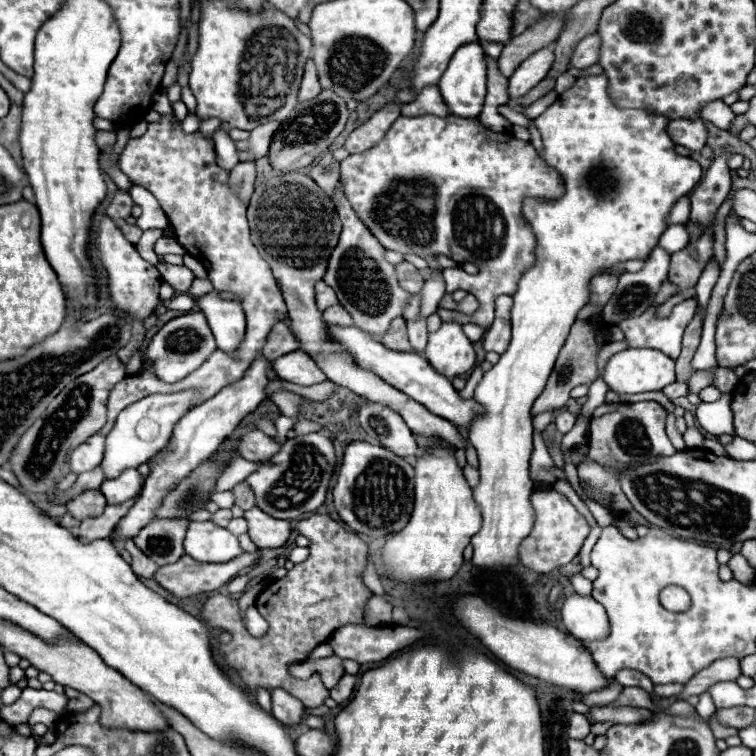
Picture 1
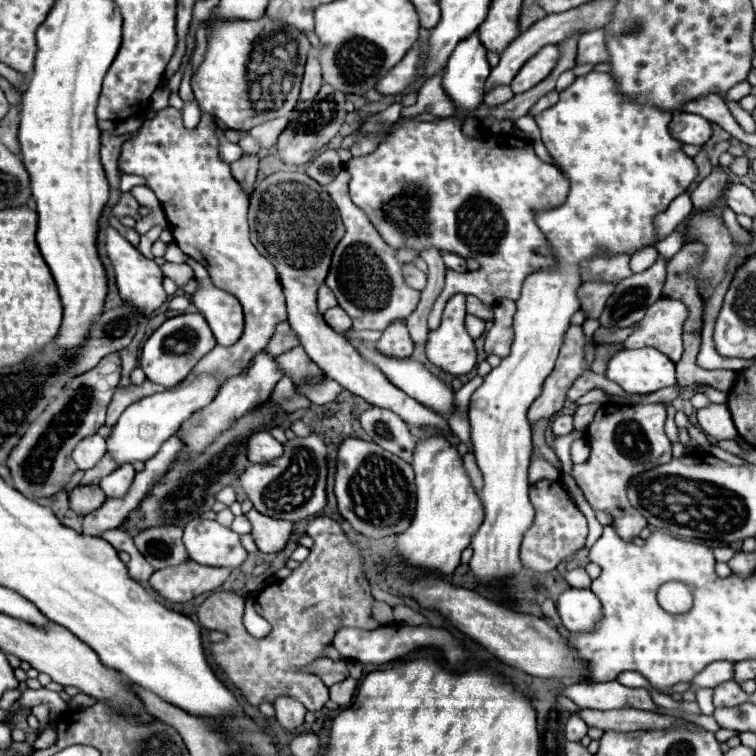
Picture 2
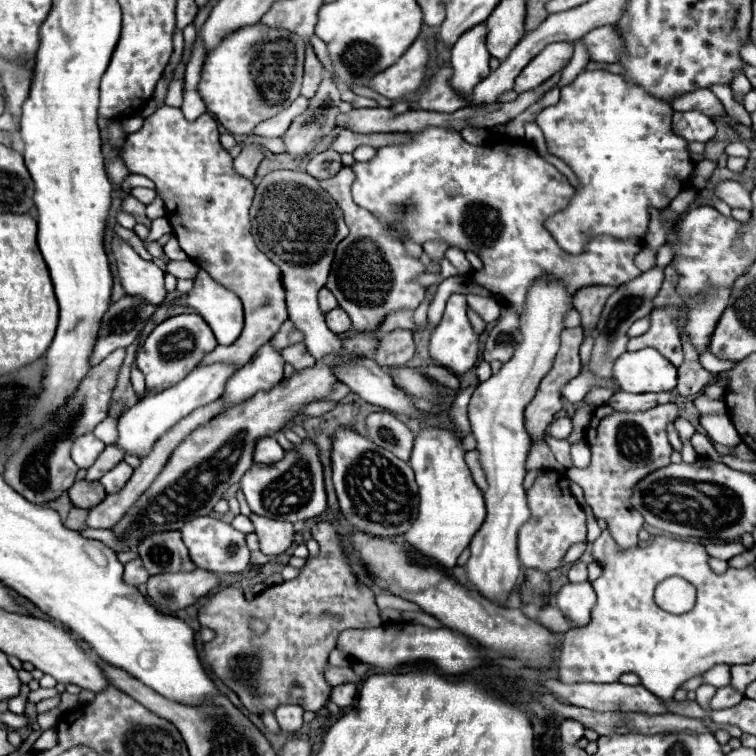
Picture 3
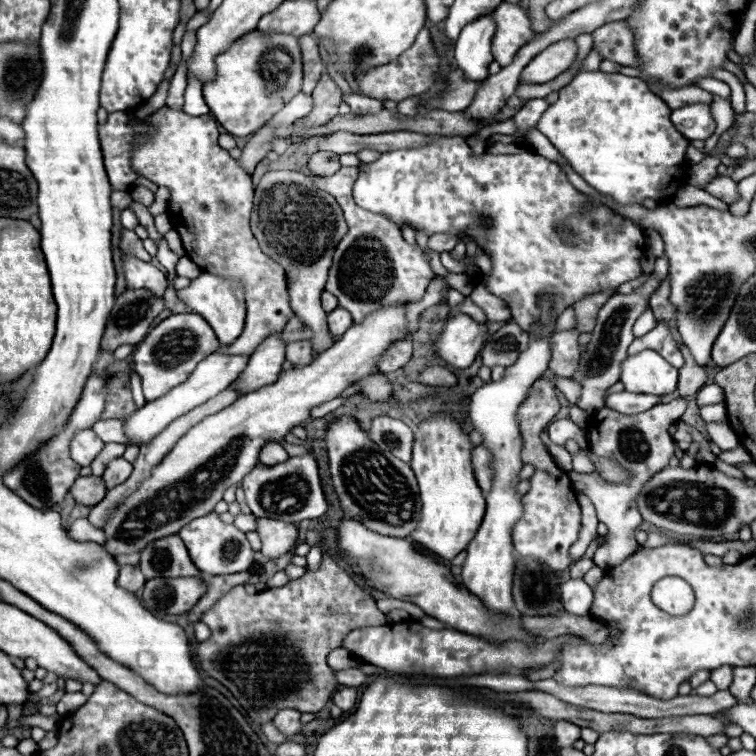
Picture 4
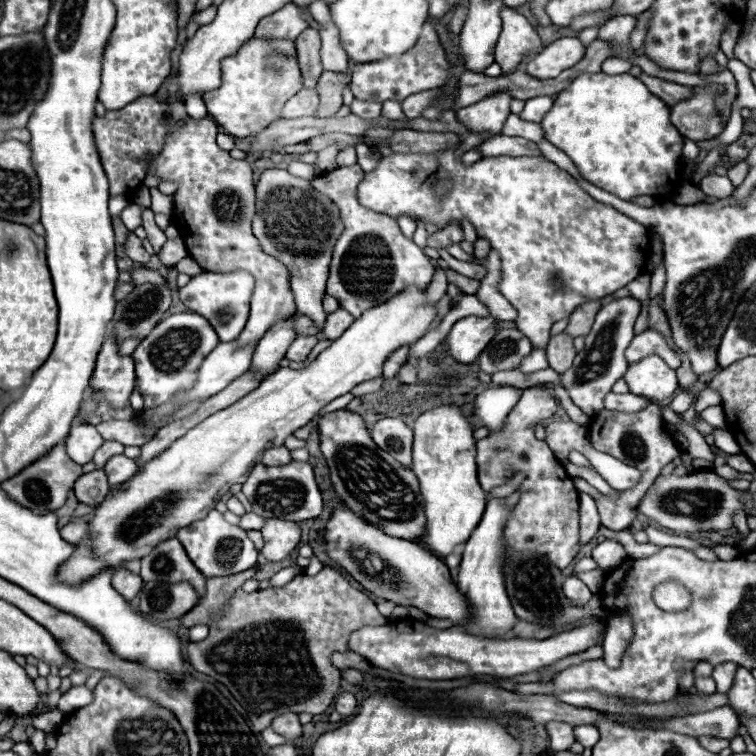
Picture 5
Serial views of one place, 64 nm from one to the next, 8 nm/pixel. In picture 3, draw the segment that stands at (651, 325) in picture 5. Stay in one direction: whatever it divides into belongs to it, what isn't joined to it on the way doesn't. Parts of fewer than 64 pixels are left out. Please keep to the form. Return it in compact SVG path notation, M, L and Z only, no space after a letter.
M670 264L666 270L664 270L666 278L664 278L664 284L660 288L660 292L656 294L654 298L654 308L664 308L664 306L672 306L672 304L680 304L680 296L676 294L676 280L678 280L678 274L674 270L674 264Z

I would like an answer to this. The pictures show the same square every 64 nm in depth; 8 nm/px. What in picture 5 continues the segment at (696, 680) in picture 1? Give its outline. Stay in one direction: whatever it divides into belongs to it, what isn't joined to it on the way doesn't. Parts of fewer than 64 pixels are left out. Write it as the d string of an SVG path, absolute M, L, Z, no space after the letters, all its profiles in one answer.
M732 662L714 666L712 678L714 678L716 684L718 684L718 692L726 692L726 690L732 686L732 680L734 680L736 670L738 670L738 664L732 664Z

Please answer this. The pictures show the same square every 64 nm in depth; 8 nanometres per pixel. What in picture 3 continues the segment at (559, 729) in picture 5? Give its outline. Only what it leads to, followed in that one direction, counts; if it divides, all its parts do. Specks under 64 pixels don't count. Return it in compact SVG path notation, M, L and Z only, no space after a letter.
M564 720L560 724L560 736L562 736L562 742L564 744L576 744L582 736L584 736L584 726L576 720Z

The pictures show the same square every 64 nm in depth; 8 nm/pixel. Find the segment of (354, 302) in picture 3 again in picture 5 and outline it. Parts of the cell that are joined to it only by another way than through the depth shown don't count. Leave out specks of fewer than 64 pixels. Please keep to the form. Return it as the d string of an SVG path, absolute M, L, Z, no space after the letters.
M358 164L336 168L312 180L314 190L320 190L328 198L332 198L332 202L336 202L340 218L344 222L342 238L338 238L334 246L326 294L336 296L340 306L348 310L354 318L358 318L364 310L386 302L410 284L418 288L428 286L436 272L436 266L422 252L422 248L418 248L410 238L402 234L396 218L388 218L386 214L370 212L368 208L360 206L356 186L362 180L364 172Z

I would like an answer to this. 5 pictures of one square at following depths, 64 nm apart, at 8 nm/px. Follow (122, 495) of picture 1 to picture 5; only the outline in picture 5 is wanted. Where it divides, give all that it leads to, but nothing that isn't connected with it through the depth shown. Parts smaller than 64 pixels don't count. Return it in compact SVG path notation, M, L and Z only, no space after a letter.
M118 454L116 458L110 458L106 462L104 470L108 474L108 482L114 486L120 482L126 482L138 470L138 466L136 466L136 460L130 460L124 454Z

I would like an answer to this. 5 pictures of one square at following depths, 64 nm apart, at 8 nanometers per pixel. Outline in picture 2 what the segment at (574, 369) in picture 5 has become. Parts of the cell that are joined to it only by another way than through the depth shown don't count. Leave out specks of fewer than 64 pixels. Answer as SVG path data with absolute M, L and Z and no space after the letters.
M658 258L648 270L616 284L600 316L602 328L628 328L644 318L646 310L660 298L666 280L666 260Z

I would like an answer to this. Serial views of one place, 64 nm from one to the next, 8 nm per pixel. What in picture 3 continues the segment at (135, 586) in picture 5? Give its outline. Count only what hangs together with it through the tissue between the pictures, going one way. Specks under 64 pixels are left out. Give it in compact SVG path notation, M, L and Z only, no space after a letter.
M140 558L124 564L124 576L122 576L122 580L124 580L126 584L130 584L130 586L132 586L132 584L134 584L134 586L140 586L140 584L148 582L148 578L150 578L150 576L148 576L148 572L144 570Z

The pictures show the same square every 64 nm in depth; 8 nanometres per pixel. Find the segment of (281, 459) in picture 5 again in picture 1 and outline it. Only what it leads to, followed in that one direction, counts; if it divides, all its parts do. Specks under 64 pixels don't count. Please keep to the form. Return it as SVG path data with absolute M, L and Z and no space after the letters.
M252 430L238 440L238 452L250 462L266 462L280 452L280 444L272 436L266 436L260 430Z

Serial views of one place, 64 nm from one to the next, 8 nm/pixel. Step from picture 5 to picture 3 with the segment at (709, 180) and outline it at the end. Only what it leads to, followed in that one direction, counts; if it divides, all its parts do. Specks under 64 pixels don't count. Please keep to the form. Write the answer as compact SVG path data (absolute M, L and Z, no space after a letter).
M722 180L714 186L714 196L724 200L730 208L746 208L752 210L750 194L740 186L740 182L734 180Z

